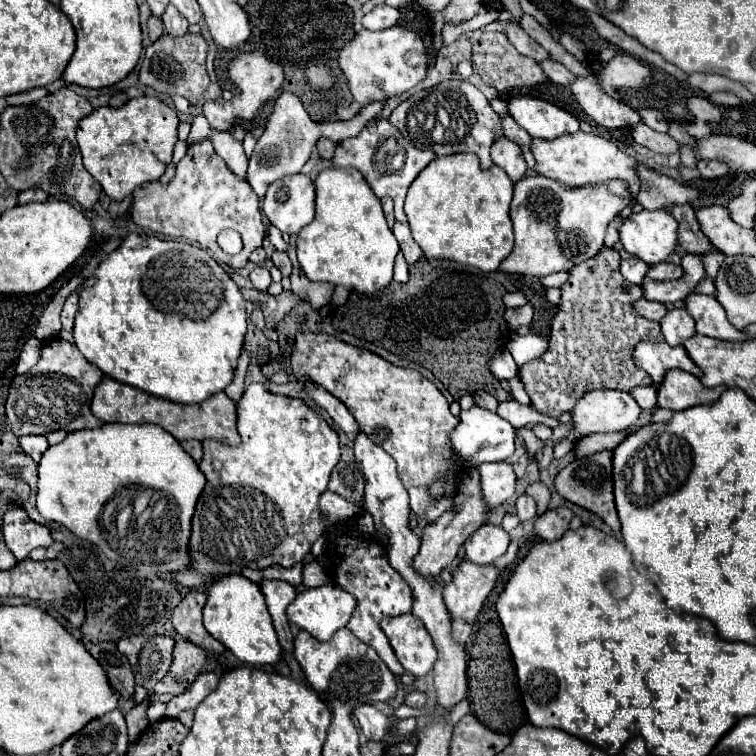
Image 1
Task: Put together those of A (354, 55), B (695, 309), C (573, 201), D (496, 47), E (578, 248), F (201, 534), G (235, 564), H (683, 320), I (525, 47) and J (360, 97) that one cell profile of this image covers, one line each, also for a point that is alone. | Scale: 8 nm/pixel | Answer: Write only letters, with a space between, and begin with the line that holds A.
A J
B
C E
D
F G
H
I

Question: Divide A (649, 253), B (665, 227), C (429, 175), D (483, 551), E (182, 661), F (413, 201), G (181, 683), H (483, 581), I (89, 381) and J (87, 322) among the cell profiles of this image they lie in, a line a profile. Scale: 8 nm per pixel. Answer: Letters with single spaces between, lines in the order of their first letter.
A B
C F
D
E G
H
I
J

